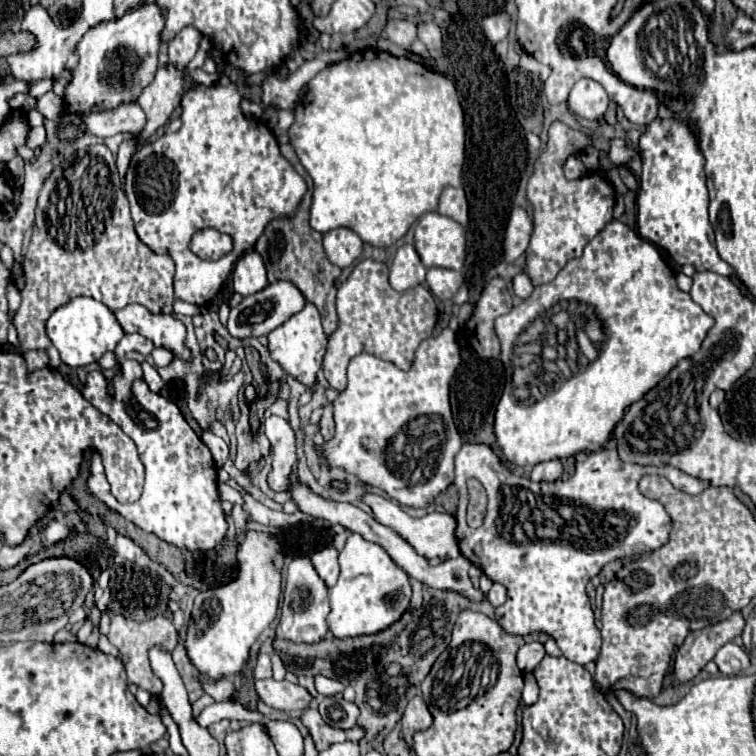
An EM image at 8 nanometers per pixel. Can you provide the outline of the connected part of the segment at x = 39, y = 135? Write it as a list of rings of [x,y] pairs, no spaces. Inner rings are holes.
[[[42,126],[40,128],[30,128],[28,138],[26,138],[26,146],[30,146],[32,150],[36,150],[44,142],[44,138],[46,138],[46,134],[44,134]]]

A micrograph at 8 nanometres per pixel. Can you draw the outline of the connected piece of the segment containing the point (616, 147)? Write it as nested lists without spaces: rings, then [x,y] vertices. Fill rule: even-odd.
[[[612,138],[610,140],[610,150],[608,150],[608,158],[612,164],[616,166],[626,166],[634,156],[638,156],[638,152],[626,144],[624,138]]]

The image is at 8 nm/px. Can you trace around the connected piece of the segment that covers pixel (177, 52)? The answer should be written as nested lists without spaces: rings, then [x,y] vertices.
[[[194,26],[182,28],[168,42],[168,58],[170,58],[170,62],[174,62],[178,66],[186,66],[194,58],[200,40],[202,40],[202,34]]]

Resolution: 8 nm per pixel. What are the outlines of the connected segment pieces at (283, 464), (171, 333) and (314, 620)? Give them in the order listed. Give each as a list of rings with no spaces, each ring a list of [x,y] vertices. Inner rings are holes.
[[[268,416],[264,422],[264,434],[272,444],[272,472],[268,482],[272,490],[284,490],[288,484],[290,466],[296,462],[296,434],[290,424],[280,416]]]
[[[128,304],[122,310],[114,312],[124,334],[142,334],[152,340],[156,346],[172,350],[176,356],[188,360],[190,352],[184,348],[186,326],[176,316],[150,314],[140,304]]]
[[[296,556],[286,572],[286,586],[284,586],[284,600],[282,600],[282,612],[280,622],[276,626],[276,636],[286,638],[292,642],[306,642],[316,644],[324,640],[328,632],[328,618],[330,604],[328,604],[328,588],[324,580],[314,570],[308,556]]]

